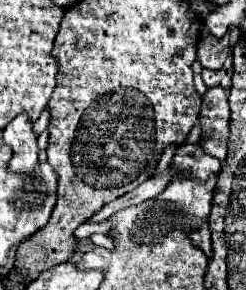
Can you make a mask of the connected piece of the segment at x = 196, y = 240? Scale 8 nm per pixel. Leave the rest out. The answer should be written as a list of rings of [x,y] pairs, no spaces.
[[[204,222],[200,228],[192,230],[188,238],[192,240],[192,244],[194,244],[196,248],[200,248],[200,250],[206,254],[206,258],[212,258],[212,244],[210,244],[210,230],[208,230],[208,222]]]

